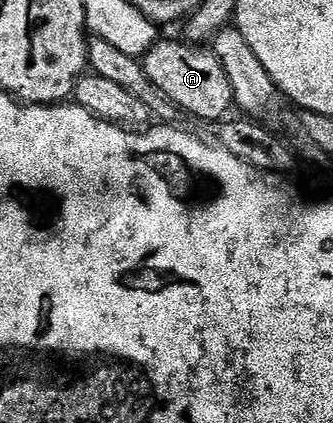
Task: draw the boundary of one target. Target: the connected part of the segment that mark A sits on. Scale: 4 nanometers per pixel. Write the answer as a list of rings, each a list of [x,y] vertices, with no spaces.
[[[163,39],[154,43],[142,57],[141,62],[149,81],[180,112],[188,111],[199,119],[222,120],[226,116],[223,114],[232,110],[233,100],[229,77],[225,77],[221,61],[217,61],[214,50],[176,39]]]

